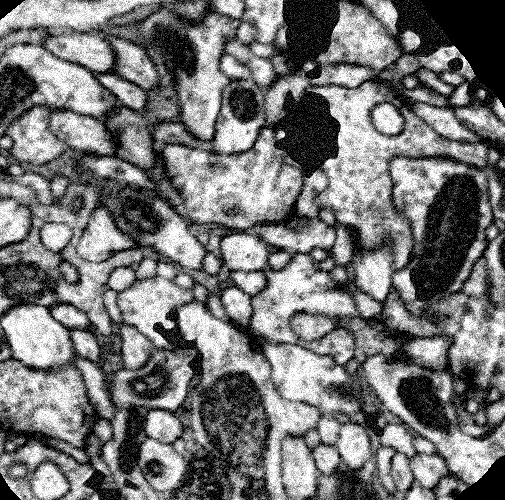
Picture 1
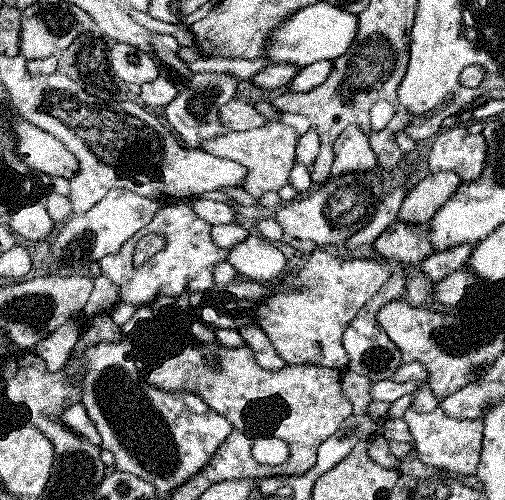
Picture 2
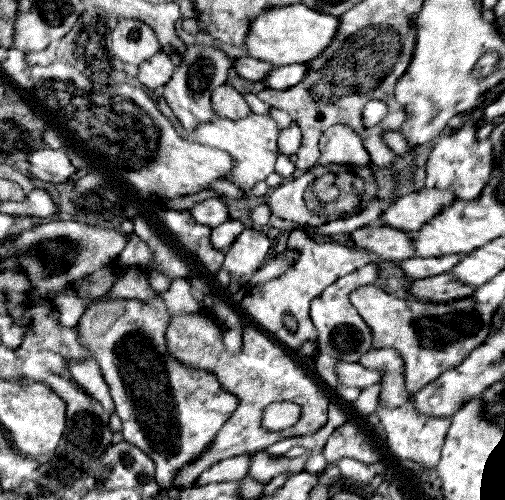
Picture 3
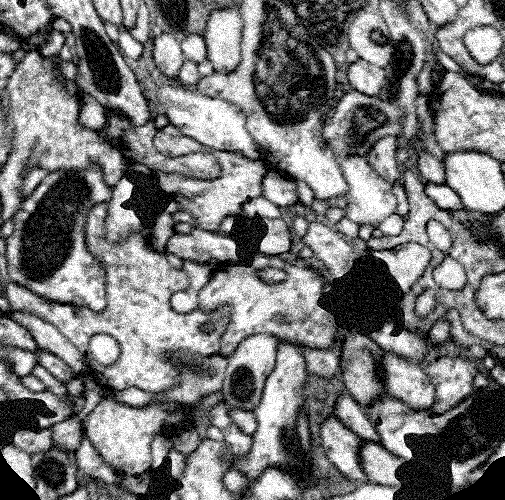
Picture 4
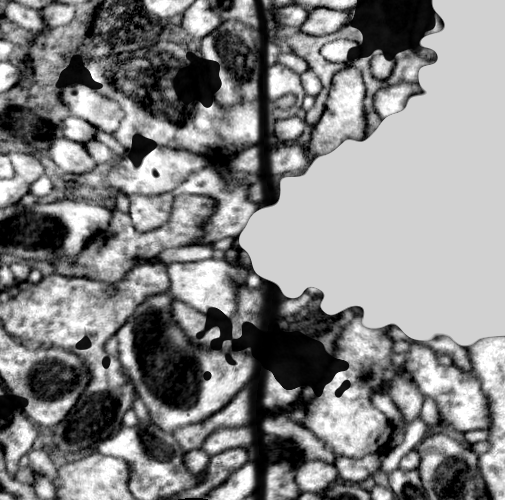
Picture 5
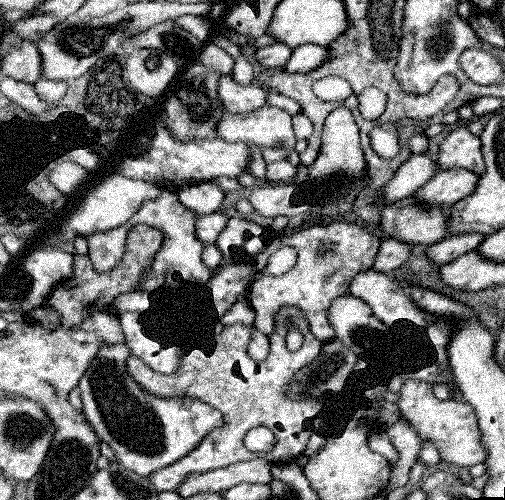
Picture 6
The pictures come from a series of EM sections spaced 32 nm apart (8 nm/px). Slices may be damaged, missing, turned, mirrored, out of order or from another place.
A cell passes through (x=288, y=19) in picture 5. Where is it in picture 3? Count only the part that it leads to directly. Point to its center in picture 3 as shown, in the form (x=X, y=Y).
(x=251, y=70)

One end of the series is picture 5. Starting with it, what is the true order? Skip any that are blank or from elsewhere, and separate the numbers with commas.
5, 6, 4, 1, 2, 3

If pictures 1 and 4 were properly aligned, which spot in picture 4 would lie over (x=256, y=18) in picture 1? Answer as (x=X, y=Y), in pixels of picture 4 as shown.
(x=213, y=466)

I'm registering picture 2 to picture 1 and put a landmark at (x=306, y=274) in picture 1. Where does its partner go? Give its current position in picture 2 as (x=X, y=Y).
(x=190, y=276)

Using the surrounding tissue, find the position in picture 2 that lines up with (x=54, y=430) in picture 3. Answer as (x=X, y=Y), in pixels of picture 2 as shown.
(x=40, y=471)

